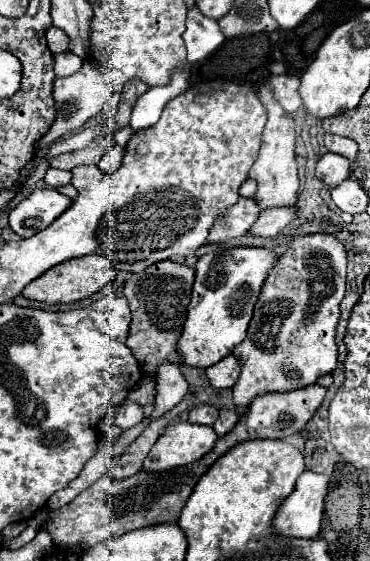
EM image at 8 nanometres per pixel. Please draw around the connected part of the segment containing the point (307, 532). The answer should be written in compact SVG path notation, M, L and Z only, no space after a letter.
M305 470L295 486L293 496L289 496L277 510L277 516L273 520L273 528L277 534L283 536L299 536L299 538L315 538L321 530L321 518L323 518L323 506L325 496L329 488L329 476L313 470Z

